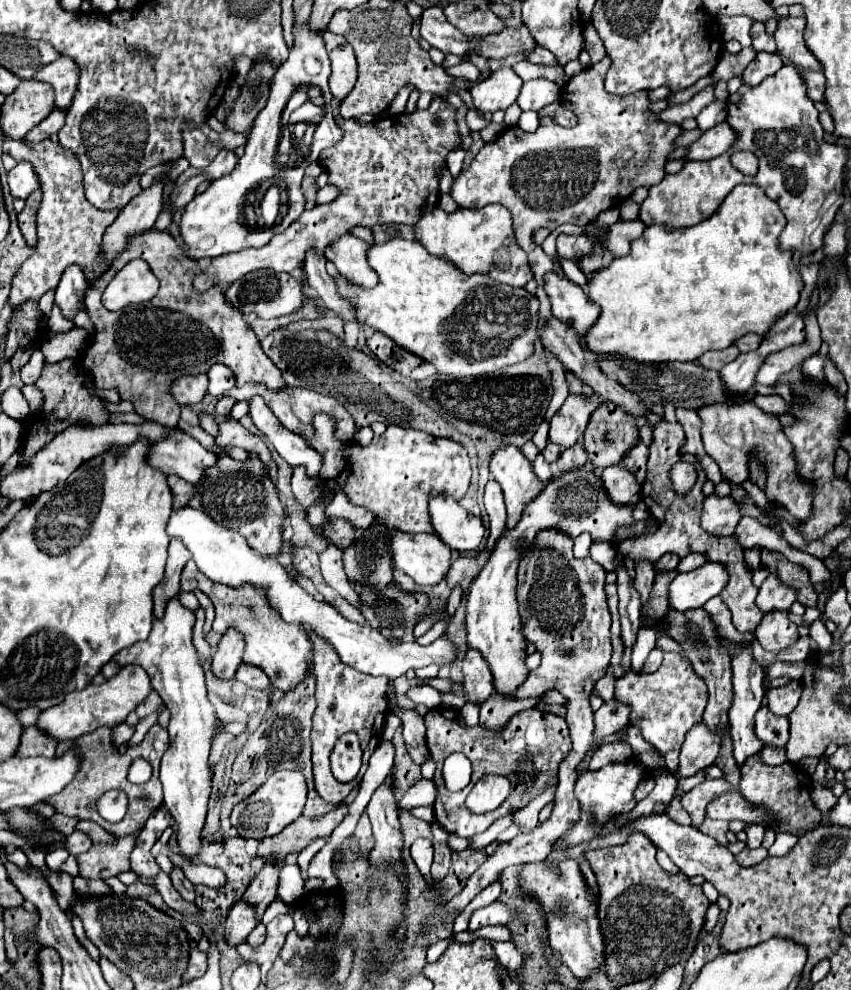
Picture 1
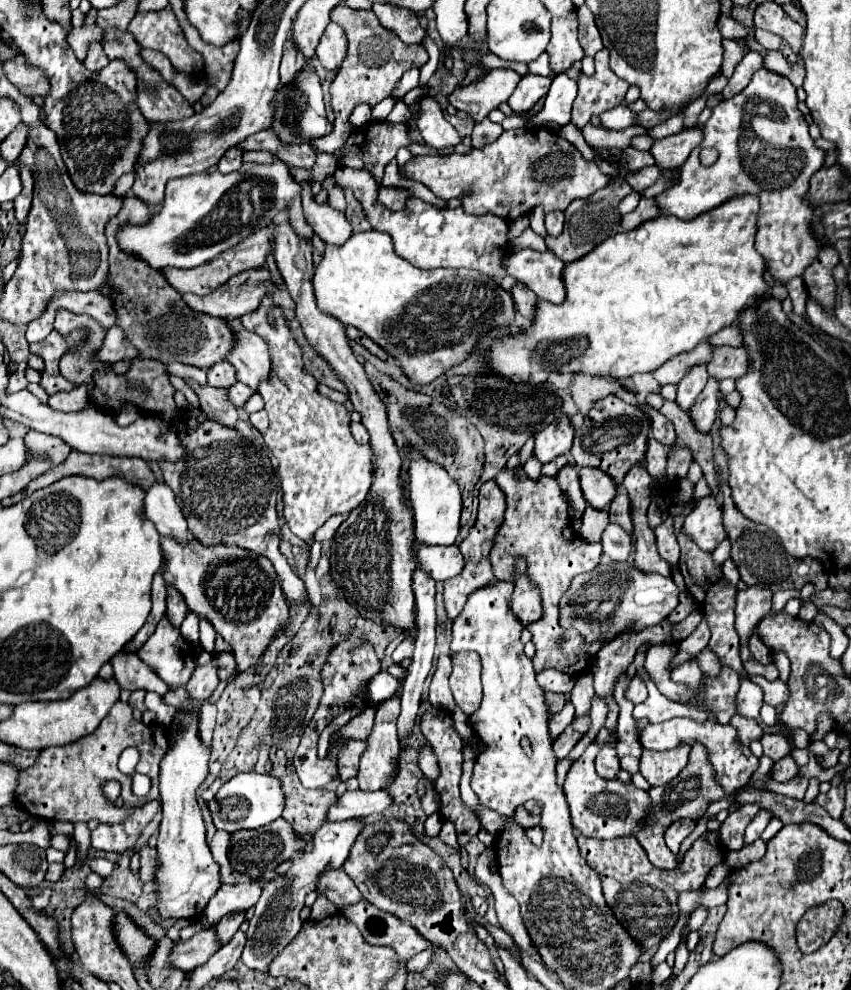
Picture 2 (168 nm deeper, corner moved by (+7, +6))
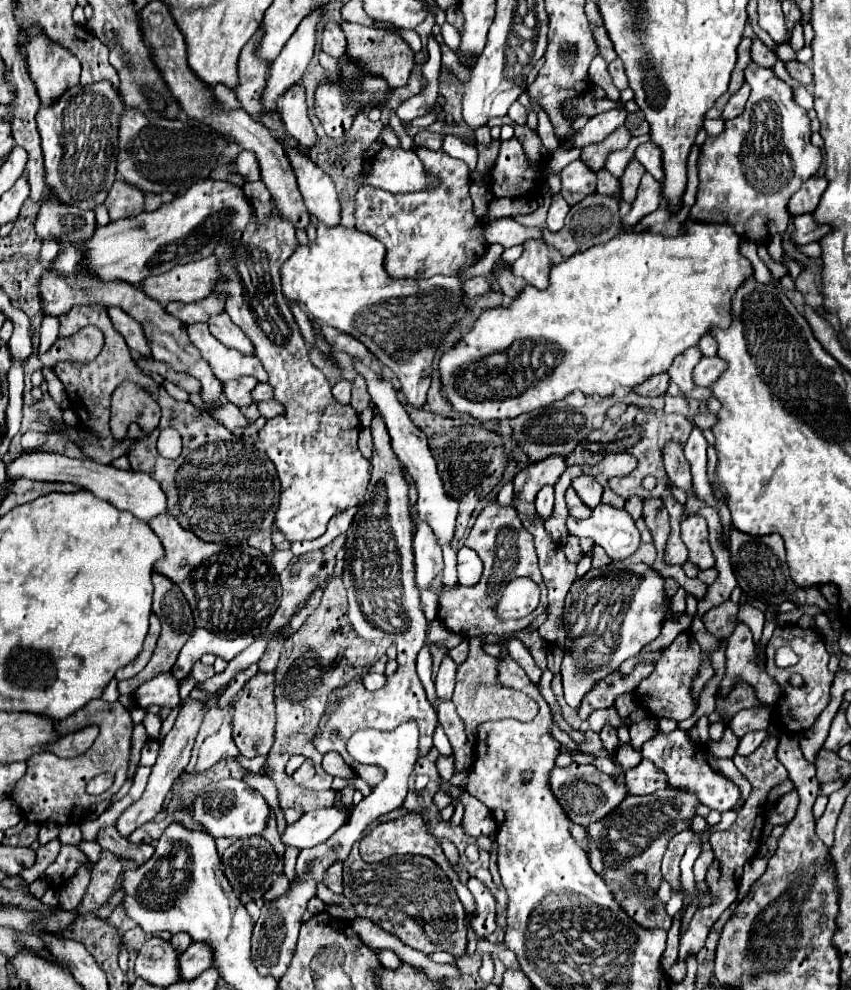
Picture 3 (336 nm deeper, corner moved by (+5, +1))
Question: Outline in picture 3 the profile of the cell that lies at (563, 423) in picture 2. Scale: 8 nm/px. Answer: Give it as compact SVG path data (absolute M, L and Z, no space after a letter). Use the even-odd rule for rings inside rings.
M553 455L551 459L545 459L543 463L533 463L531 467L525 467L519 471L519 475L513 479L515 497L521 501L533 503L541 487L555 485L561 473L565 471L565 459L559 455Z

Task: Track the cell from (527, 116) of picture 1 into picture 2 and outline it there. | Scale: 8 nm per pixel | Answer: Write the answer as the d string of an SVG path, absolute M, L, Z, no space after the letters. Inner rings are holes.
M560 74L552 80L545 106L529 116L529 114L513 114L501 122L505 130L513 128L533 128L533 126L545 126L545 124L561 124L565 126L571 118L571 106L577 96L577 82Z

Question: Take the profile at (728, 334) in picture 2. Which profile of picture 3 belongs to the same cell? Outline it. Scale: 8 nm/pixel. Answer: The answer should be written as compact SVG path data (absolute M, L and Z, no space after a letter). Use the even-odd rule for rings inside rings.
M705 333L705 335L699 339L699 345L697 345L697 347L699 347L701 353L707 355L707 357L717 355L717 343L715 343L715 339L713 339L709 333Z

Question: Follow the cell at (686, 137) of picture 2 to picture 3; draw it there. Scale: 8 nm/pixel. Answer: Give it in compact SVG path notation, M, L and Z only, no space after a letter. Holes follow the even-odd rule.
M647 141L643 145L637 147L635 151L635 159L645 167L645 171L649 171L655 181L661 181L663 179L663 163L661 163L661 151L655 143Z

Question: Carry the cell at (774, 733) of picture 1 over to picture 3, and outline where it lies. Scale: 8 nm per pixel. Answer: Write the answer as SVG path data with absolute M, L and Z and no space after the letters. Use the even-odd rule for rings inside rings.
M751 731L747 733L741 741L739 741L736 753L743 755L743 757L749 757L759 745L761 741L767 737L767 731Z

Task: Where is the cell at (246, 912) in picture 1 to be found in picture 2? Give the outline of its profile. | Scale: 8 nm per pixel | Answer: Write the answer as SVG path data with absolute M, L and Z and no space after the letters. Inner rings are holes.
M209 928L209 930L203 930L203 932L195 934L187 942L177 942L173 946L173 954L169 956L169 962L175 968L191 972L193 968L209 962L209 958L213 954L217 954L219 950L221 950L221 942L217 938L217 930Z

